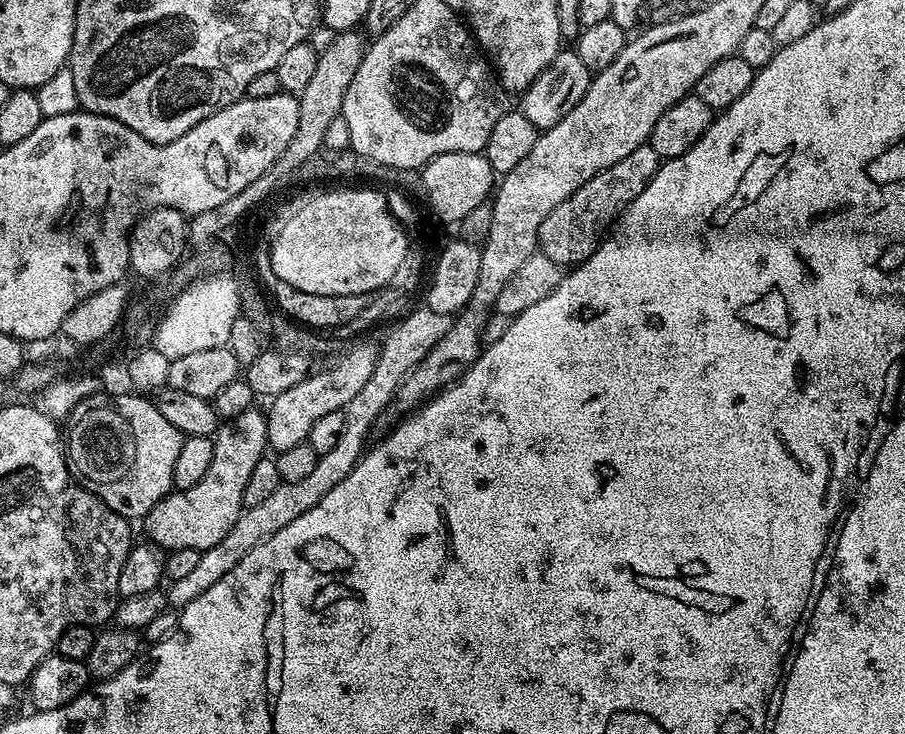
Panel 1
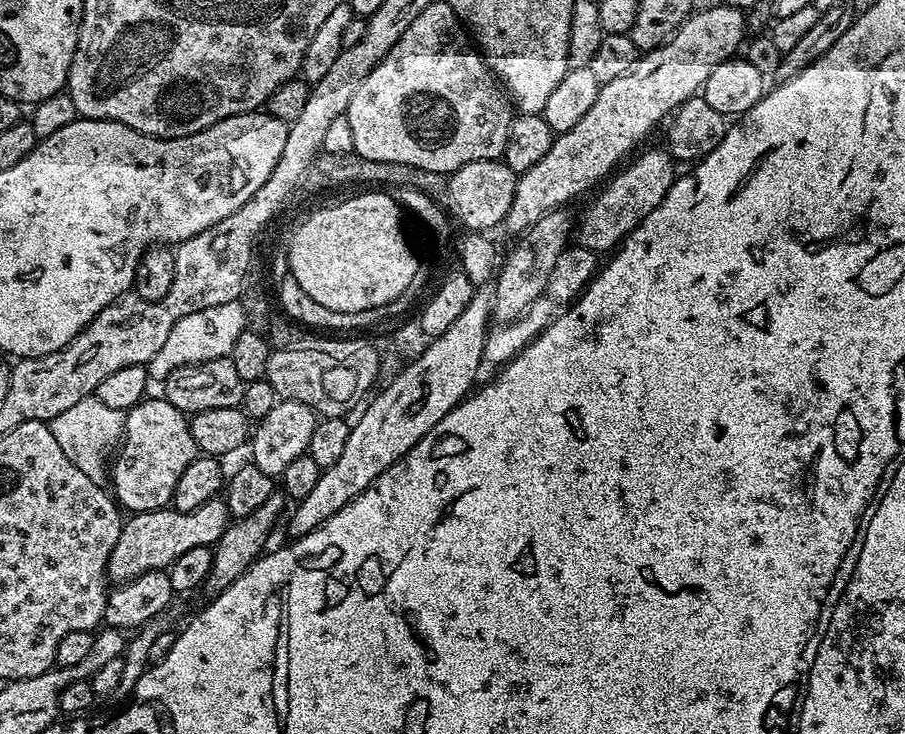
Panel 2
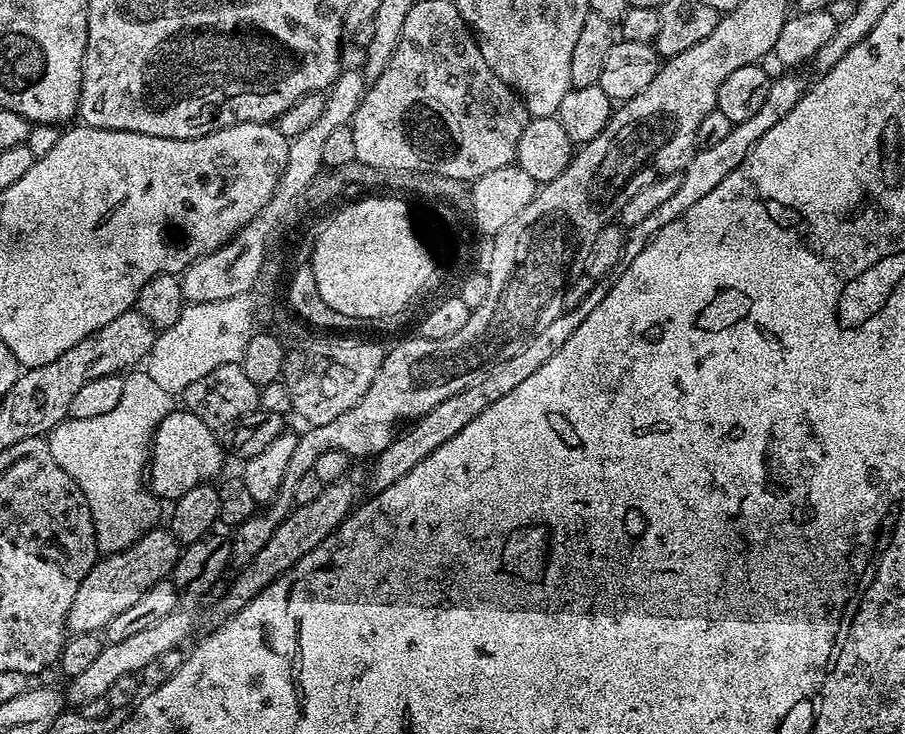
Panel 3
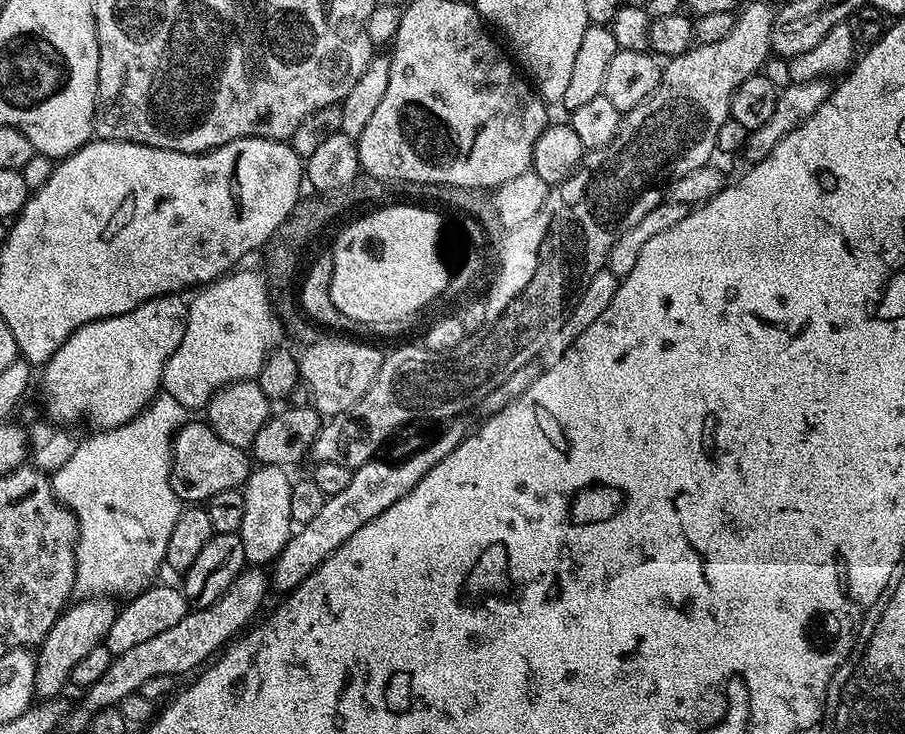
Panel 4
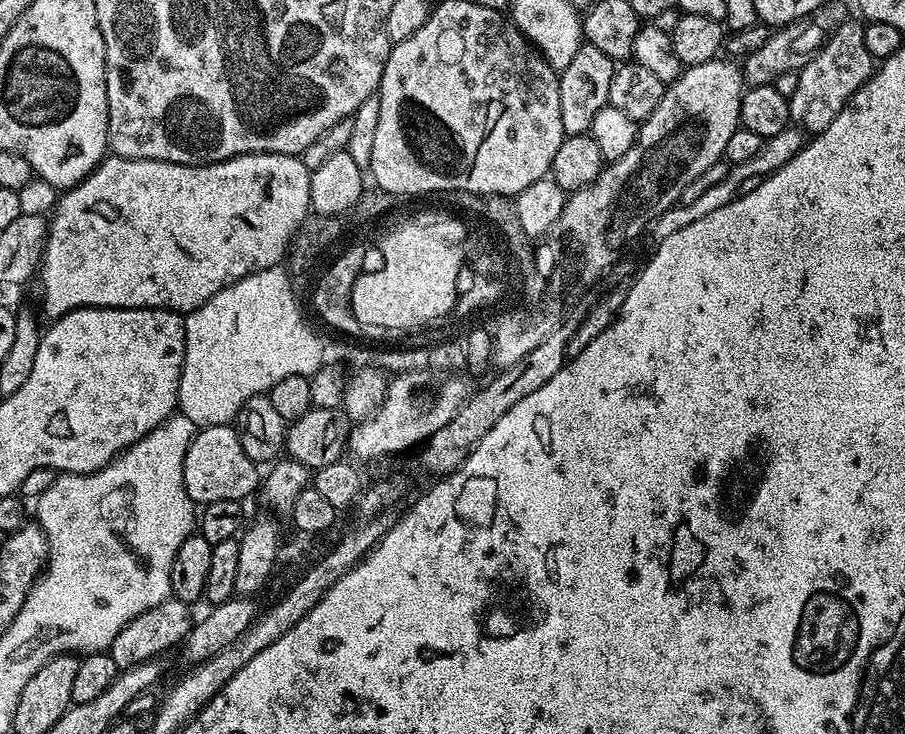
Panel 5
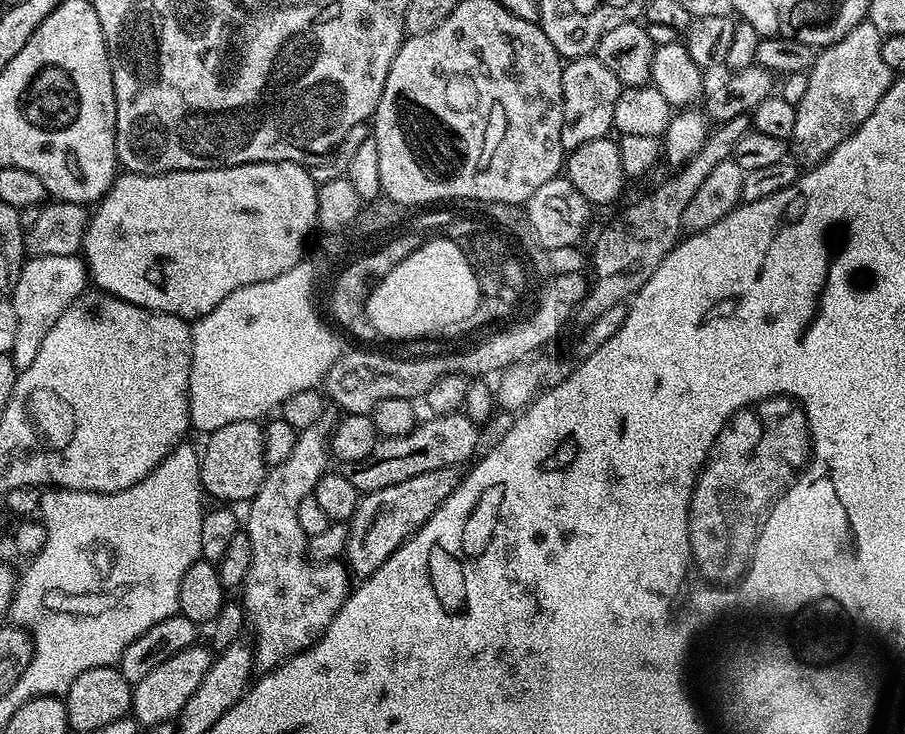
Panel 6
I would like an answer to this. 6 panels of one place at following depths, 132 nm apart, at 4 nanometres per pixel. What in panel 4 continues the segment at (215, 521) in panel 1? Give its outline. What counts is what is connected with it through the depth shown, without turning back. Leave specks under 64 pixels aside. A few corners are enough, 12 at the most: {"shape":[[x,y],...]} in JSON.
{"shape":[[80,598],[35,653],[35,695],[59,697],[70,670],[103,644],[115,599]]}

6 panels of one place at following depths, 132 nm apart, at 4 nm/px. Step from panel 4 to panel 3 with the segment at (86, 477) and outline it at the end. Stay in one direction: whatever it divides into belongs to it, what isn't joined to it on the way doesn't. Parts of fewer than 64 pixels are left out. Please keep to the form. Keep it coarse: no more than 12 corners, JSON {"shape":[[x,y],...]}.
{"shape":[[69,418],[46,439],[101,553],[161,523],[136,428]]}

